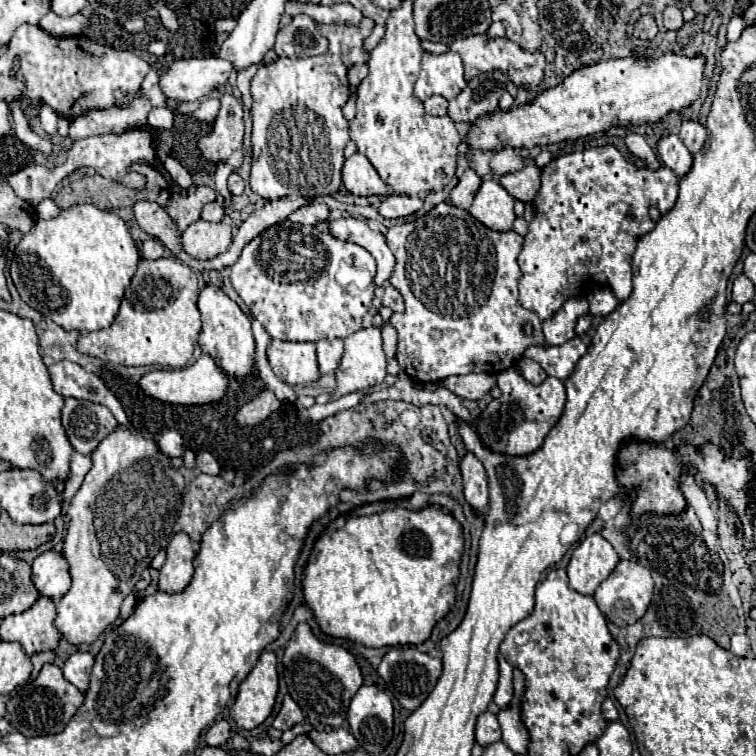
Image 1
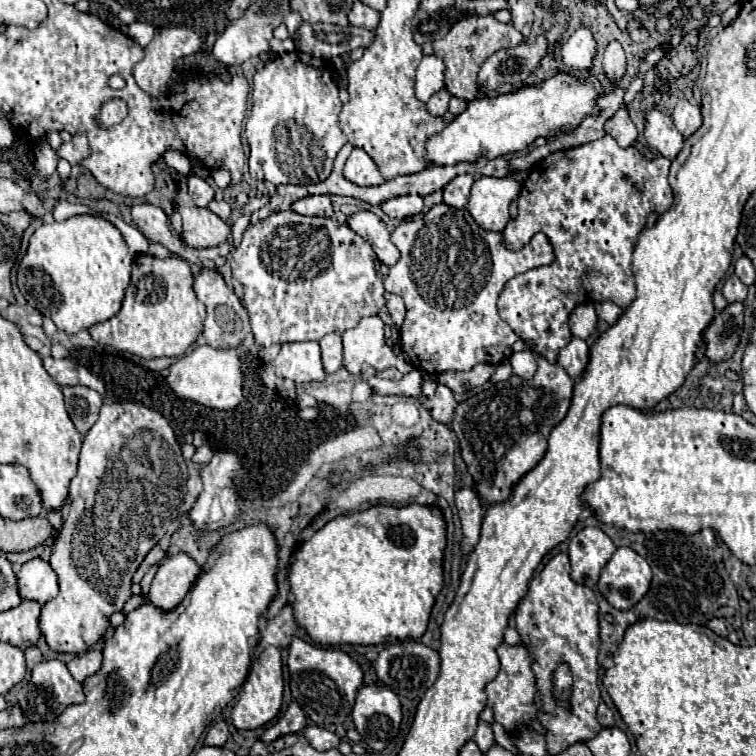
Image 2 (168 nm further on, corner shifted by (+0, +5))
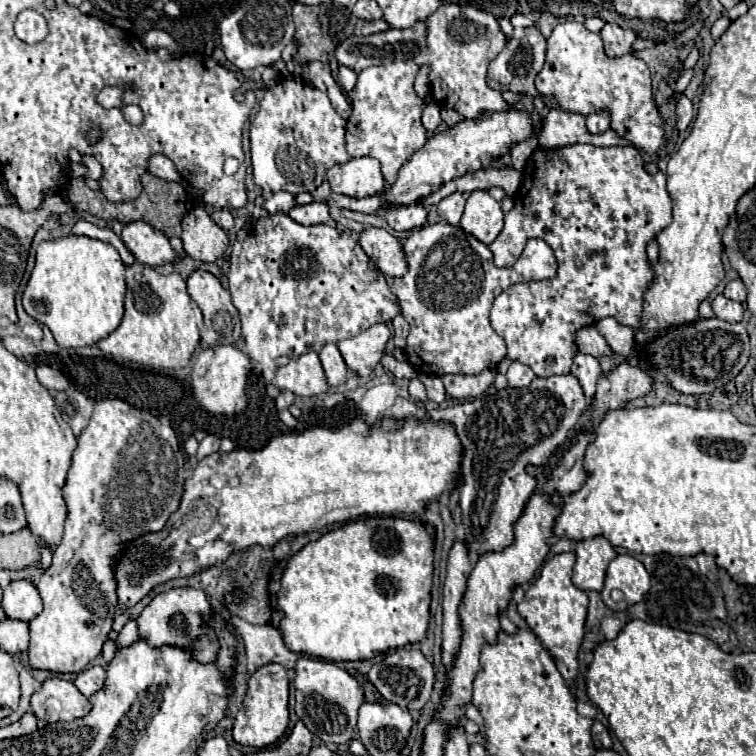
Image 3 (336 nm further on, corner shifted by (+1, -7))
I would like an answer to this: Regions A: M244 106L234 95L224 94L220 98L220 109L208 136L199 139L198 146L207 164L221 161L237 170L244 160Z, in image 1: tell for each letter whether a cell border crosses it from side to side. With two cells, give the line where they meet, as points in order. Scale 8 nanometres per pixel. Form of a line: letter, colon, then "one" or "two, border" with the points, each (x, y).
A: one

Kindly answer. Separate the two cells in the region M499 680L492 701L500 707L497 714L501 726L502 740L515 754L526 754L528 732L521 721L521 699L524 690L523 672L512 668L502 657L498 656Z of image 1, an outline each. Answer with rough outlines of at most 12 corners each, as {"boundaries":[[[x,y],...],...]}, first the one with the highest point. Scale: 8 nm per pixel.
{"boundaries":[[[499,655],[499,680],[492,701],[507,707],[514,696],[513,670]],[[513,670],[514,696],[497,714],[502,740],[526,754],[528,732],[521,721],[523,672]]]}

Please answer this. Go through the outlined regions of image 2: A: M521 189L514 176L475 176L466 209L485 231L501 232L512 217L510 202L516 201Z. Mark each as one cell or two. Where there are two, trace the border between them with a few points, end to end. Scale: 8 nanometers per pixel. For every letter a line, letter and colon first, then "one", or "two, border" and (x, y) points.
A: one

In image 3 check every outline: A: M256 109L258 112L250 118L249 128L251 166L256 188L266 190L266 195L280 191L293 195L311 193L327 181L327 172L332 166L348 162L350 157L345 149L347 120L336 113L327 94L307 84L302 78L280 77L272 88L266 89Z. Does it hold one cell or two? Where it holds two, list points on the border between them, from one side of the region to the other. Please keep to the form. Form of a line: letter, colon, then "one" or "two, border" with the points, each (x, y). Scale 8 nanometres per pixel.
A: one

